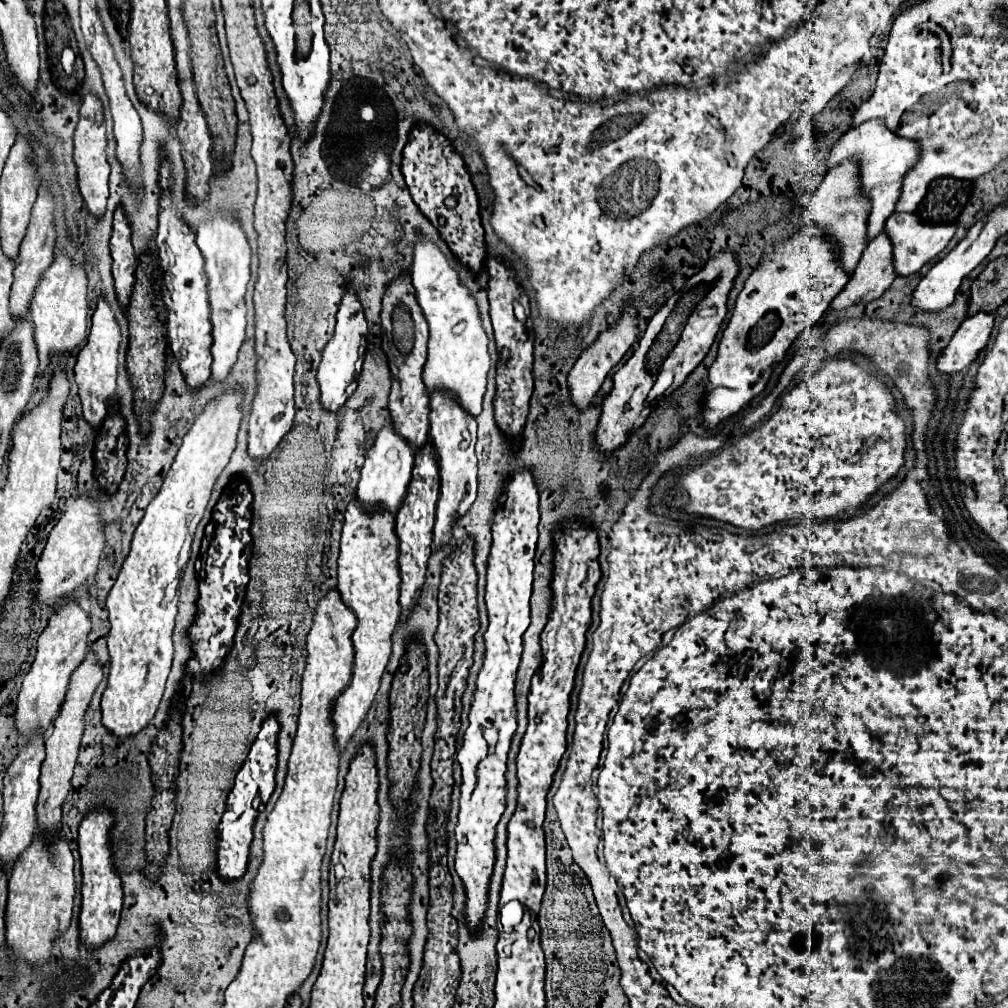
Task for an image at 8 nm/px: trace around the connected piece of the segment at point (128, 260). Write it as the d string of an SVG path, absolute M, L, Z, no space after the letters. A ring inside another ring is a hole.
M117 206L115 216L113 216L111 256L113 256L113 278L115 278L117 298L121 306L125 308L133 290L133 282L135 282L137 258L131 246L131 224L123 206Z

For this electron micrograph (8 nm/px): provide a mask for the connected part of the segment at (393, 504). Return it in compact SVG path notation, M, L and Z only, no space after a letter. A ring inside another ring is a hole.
M387 420L387 424L375 436L373 446L365 454L361 480L357 486L359 504L365 510L375 510L379 504L383 504L395 514L407 494L407 486L411 480L411 470L413 470L413 456L415 456L415 448L403 436L399 436L393 428L393 422Z

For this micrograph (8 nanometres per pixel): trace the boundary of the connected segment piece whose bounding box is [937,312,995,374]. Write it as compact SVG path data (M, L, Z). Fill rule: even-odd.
M985 312L967 318L951 338L949 346L939 356L937 368L945 374L955 374L961 372L965 366L969 366L977 358L977 354L987 346L993 322L995 314L985 314Z

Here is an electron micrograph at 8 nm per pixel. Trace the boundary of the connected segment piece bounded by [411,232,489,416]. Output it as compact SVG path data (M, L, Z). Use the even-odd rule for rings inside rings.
M417 232L411 276L417 290L417 300L429 322L429 344L423 382L427 384L429 392L433 392L433 388L453 392L459 398L459 404L469 414L479 416L489 372L489 338L481 326L477 300L471 296L469 288L463 286L457 270L449 264L439 246L431 242L423 232Z

